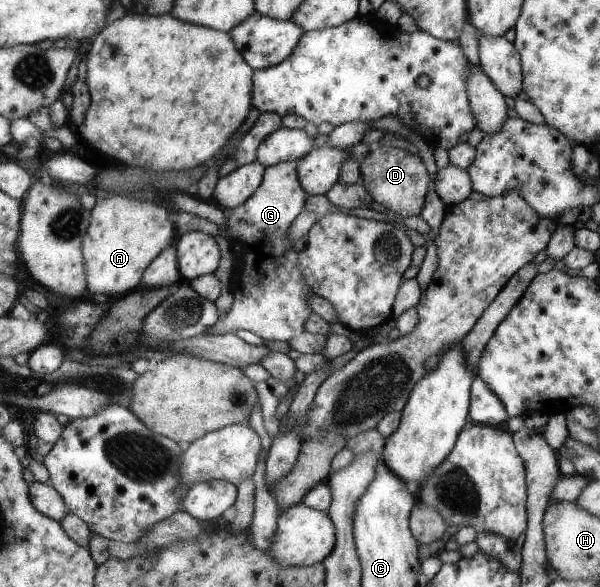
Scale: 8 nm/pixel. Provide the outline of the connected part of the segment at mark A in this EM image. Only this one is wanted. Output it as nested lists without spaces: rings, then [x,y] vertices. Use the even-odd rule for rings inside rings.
[[[116,194],[97,199],[92,210],[91,226],[84,238],[87,282],[91,293],[103,293],[116,300],[133,293],[142,284],[147,265],[173,243],[173,224],[161,204],[151,204],[151,198],[128,198]]]

